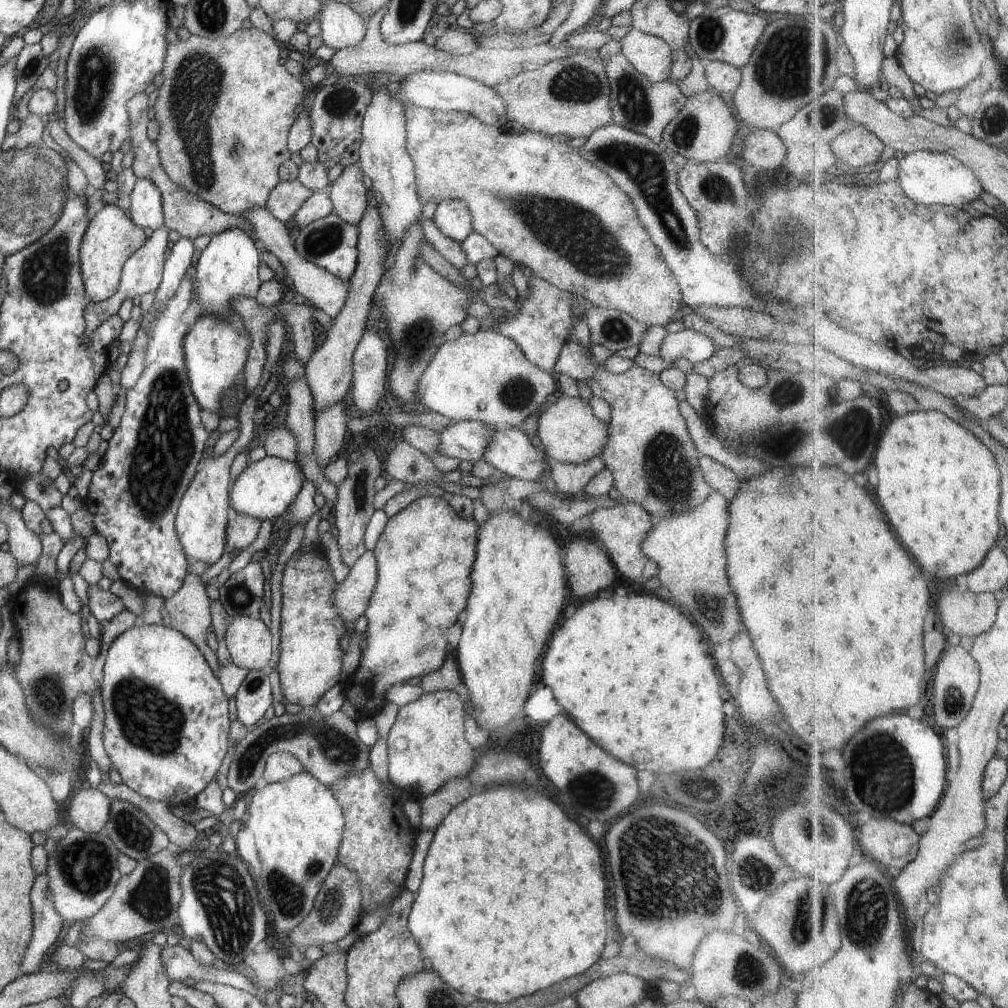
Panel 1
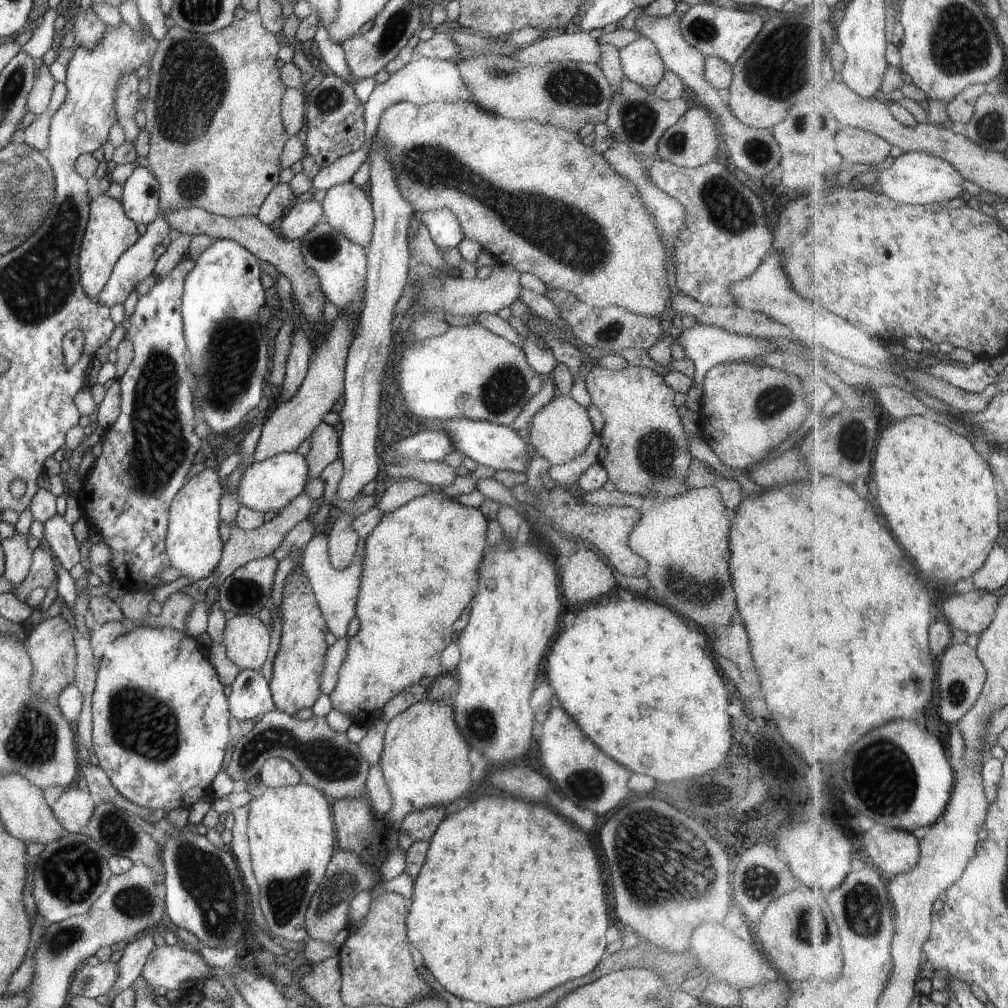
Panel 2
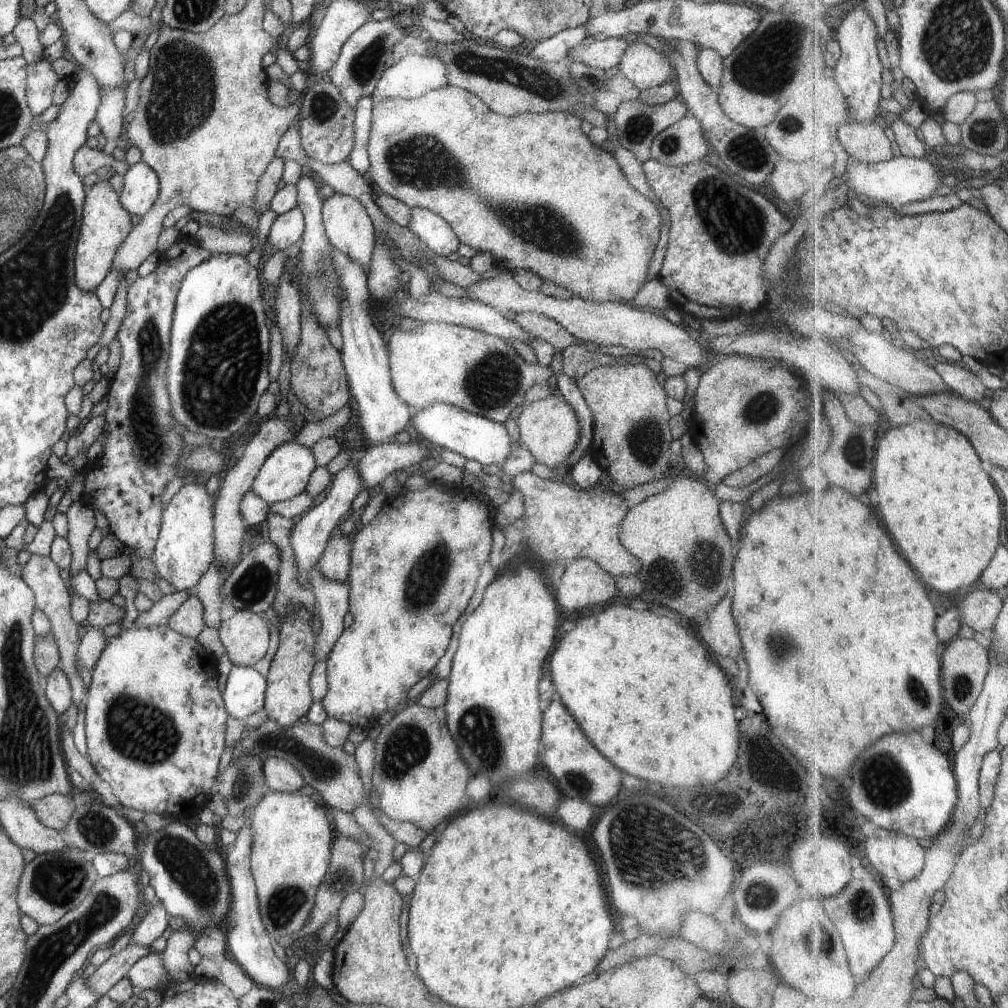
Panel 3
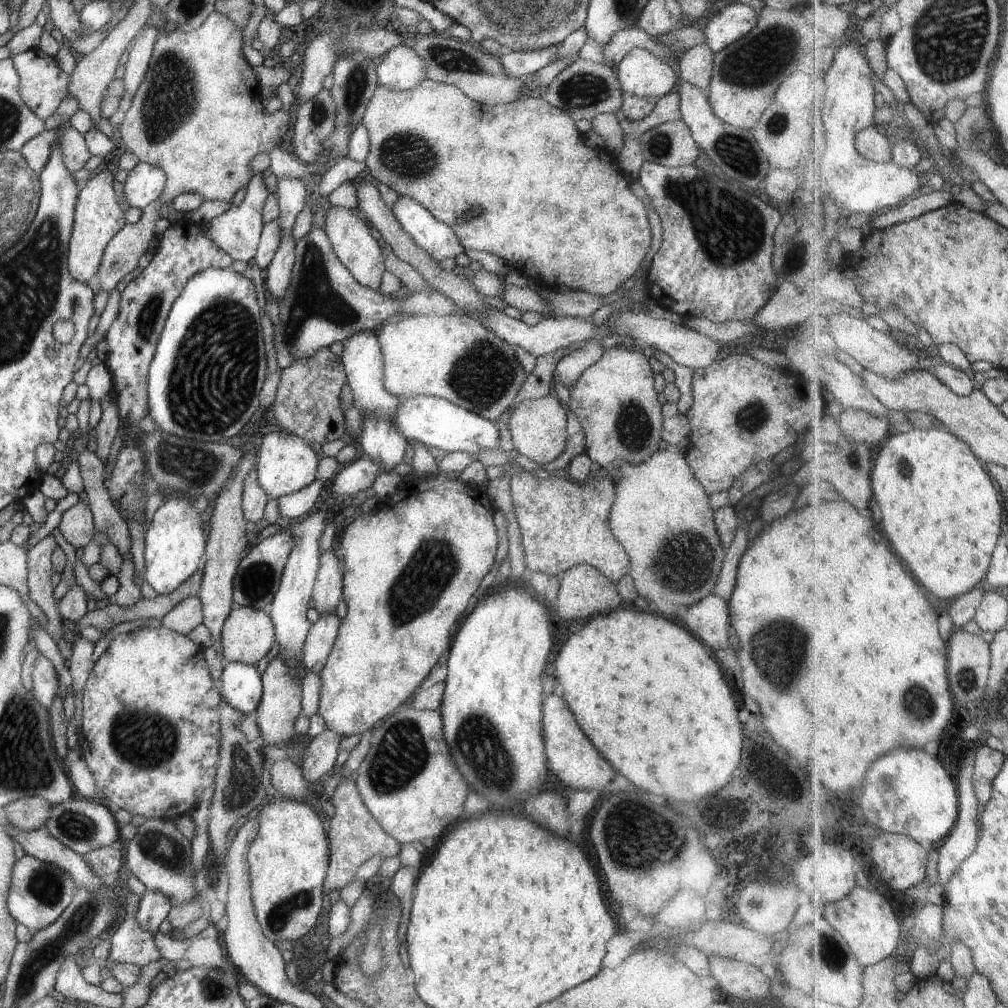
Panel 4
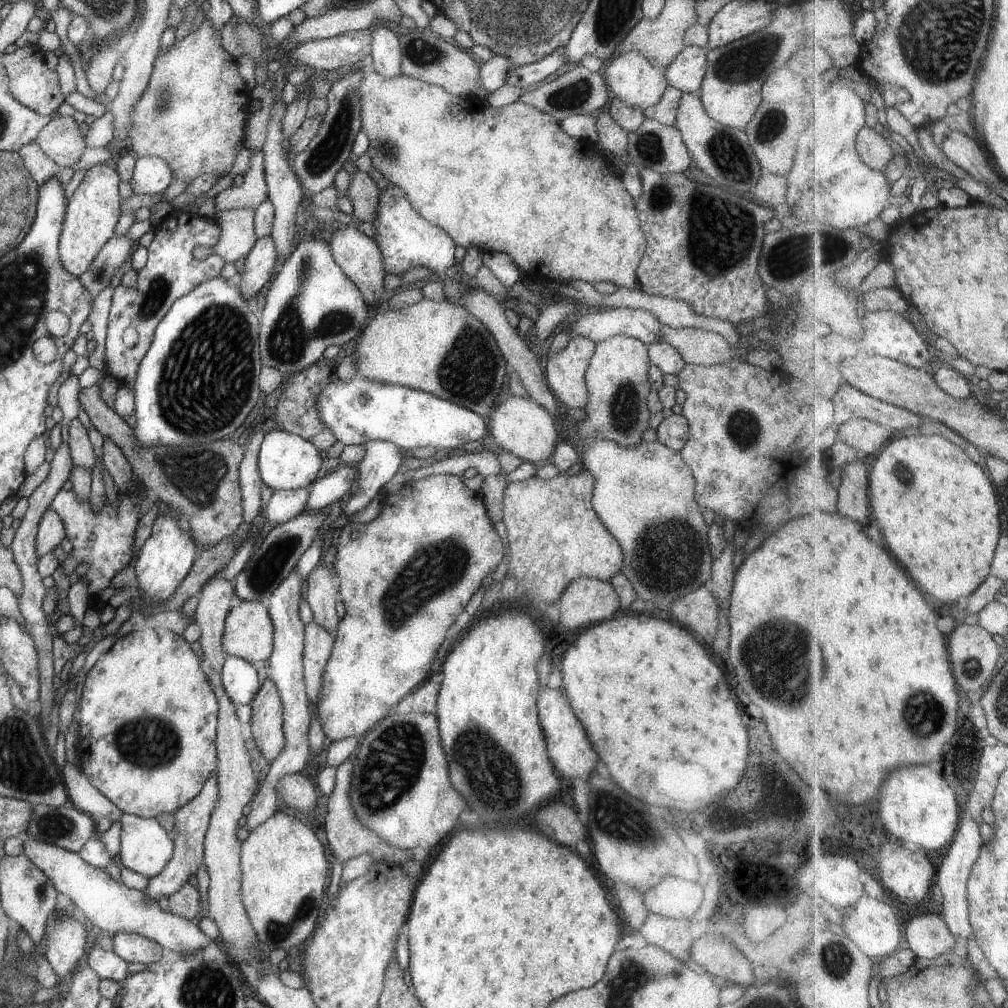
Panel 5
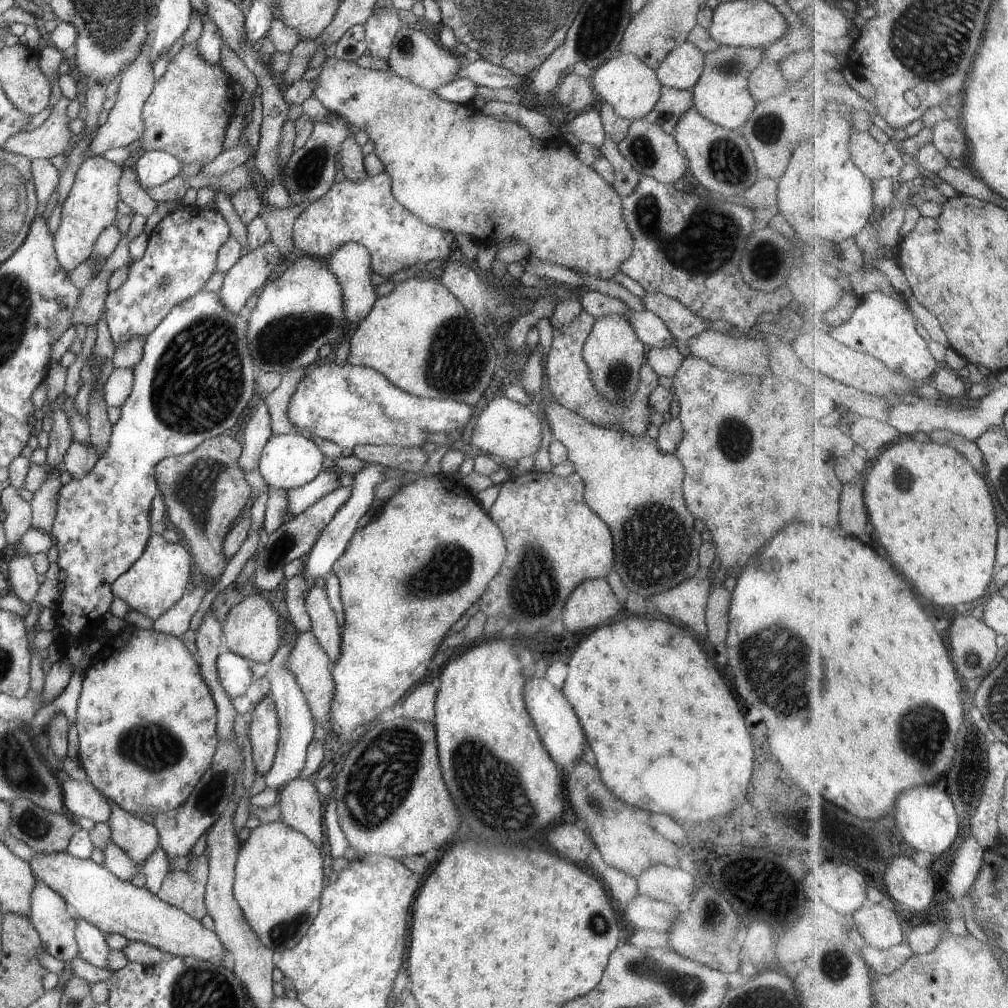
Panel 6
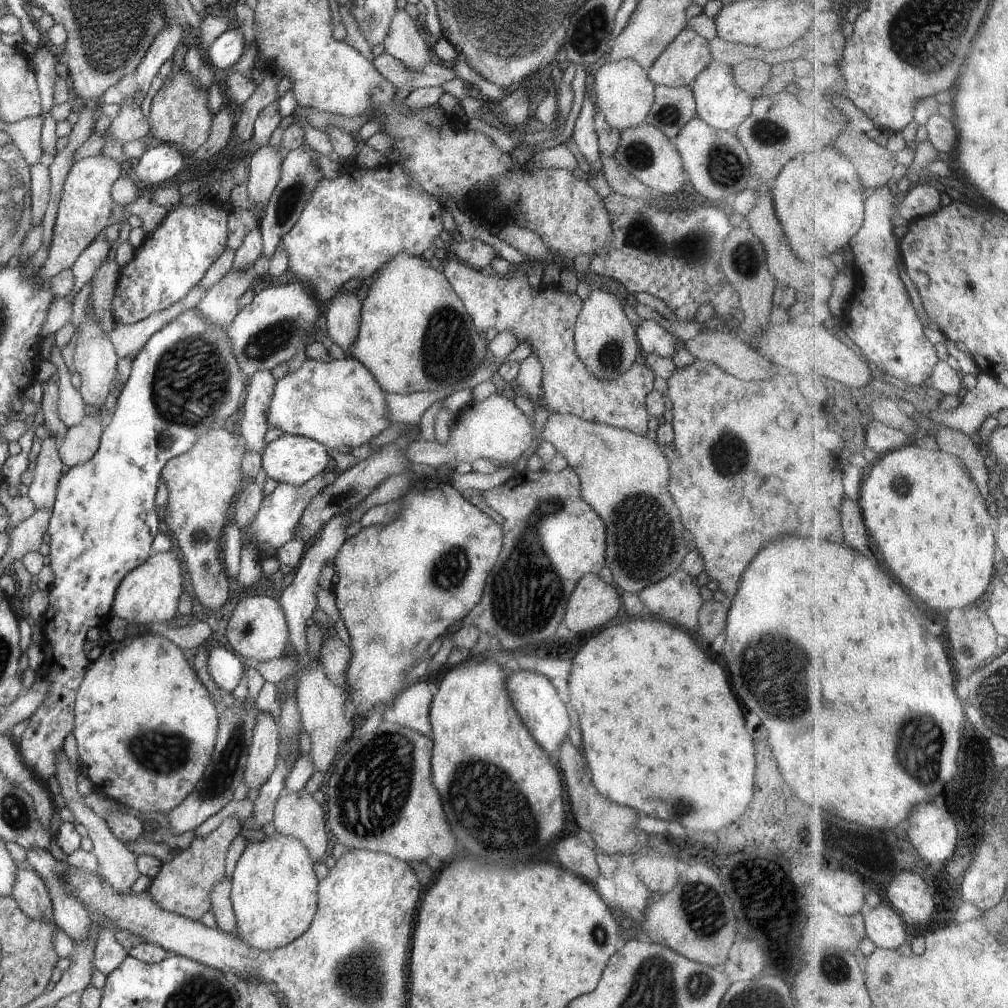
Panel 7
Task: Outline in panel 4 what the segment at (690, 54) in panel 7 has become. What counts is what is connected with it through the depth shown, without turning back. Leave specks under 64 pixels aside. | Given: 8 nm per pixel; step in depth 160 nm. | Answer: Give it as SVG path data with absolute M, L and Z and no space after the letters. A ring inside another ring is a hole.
M705 43L693 46L679 59L678 81L687 82L689 86L695 86L703 92L708 91L711 80L711 68L713 53Z

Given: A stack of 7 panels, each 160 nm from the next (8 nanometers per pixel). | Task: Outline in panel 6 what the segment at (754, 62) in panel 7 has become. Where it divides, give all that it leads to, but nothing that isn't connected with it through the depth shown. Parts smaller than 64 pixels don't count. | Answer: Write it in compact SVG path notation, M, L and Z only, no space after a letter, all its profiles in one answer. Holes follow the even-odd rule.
M763 60L750 73L747 88L755 101L780 95L787 90L786 80L780 71L780 63Z

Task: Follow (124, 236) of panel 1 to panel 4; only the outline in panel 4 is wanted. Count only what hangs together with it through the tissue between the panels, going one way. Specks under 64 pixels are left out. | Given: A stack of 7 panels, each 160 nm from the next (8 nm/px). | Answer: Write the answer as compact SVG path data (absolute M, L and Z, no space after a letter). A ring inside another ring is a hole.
M106 169L102 170L98 174L89 178L85 183L85 186L83 186L77 194L74 209L74 222L72 225L70 240L68 241L68 254L66 261L70 278L73 278L73 281L77 280L77 282L85 284L93 283L93 277L95 272L97 272L97 266L99 266L99 262L101 261L105 244L115 236L117 230L121 230L125 225L123 210L119 208L119 204L117 204L117 196L115 196L115 192L113 192L113 181L114 176L111 175L111 172Z

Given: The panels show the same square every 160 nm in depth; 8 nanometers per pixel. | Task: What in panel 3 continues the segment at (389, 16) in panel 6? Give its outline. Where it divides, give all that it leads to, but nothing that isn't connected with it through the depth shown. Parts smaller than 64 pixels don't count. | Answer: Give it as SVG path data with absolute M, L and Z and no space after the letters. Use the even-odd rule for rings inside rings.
M406 55L388 63L370 98L374 102L383 98L418 98L429 90L446 85L447 68L436 56Z

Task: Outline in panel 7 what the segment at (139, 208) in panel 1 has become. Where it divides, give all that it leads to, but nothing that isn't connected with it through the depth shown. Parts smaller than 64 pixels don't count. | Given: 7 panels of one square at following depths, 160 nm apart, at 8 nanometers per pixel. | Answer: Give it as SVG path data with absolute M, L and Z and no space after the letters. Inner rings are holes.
M160 143L141 153L135 166L136 177L150 189L165 183L181 171L183 152L173 145Z

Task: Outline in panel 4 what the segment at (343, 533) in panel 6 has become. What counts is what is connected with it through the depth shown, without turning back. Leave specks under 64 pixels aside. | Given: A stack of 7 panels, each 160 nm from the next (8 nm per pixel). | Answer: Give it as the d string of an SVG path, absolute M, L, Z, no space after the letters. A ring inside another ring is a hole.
M372 331L357 332L344 342L340 356L342 371L353 395L353 403L357 411L365 417L362 420L359 446L364 455L377 461L381 471L391 471L402 461L406 446L409 444L394 426L394 413L400 406L401 399L392 396L383 387L383 356L379 352L377 338Z

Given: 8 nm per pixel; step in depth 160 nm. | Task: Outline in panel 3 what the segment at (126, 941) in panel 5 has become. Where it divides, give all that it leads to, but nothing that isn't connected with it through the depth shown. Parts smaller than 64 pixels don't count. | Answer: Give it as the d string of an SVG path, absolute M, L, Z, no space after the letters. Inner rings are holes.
M128 944L123 950L113 954L110 958L107 958L105 962L99 964L95 971L89 978L85 978L85 984L100 996L105 995L105 992L109 990L117 980L120 980L125 976L127 970L133 966L133 964L143 958L147 954L151 954L153 949L151 946L139 946L139 944Z

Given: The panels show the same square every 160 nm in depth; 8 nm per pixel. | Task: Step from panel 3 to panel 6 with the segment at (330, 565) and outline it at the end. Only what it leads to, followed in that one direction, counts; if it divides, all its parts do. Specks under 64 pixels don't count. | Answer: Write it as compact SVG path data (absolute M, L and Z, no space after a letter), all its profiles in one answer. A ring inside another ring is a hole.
M311 586L304 598L304 607L310 618L310 631L333 664L339 658L341 633L324 586Z

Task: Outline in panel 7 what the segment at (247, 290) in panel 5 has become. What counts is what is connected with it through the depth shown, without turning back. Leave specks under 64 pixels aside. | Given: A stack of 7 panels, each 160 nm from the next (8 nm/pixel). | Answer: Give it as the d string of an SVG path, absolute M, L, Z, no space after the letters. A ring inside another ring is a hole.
M259 255L245 270L229 269L213 286L210 286L196 304L207 322L226 328L239 310L237 298L243 294L253 279L265 275L269 259Z

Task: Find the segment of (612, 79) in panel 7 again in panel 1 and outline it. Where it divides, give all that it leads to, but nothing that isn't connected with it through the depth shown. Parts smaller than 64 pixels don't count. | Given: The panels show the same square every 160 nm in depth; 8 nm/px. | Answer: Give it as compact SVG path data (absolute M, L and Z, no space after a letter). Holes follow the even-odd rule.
M631 28L620 39L620 52L625 60L650 83L668 79L671 52L661 38Z

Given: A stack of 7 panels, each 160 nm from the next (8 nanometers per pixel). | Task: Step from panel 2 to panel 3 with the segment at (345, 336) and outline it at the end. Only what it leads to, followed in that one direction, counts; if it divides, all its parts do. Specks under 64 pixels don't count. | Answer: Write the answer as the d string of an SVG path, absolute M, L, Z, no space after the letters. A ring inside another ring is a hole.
M274 415L267 417L265 422L259 426L257 434L255 434L245 446L241 457L236 460L232 468L227 470L225 478L221 480L221 486L219 486L214 495L212 522L213 560L219 563L223 578L231 572L236 562L243 556L243 534L245 534L247 527L239 511L239 502L243 494L252 486L254 477L257 475L265 458L267 458L267 454L271 452L275 446L283 444L283 442L287 442L287 440L292 440L293 438L293 426L291 426L289 420L279 420L279 418Z

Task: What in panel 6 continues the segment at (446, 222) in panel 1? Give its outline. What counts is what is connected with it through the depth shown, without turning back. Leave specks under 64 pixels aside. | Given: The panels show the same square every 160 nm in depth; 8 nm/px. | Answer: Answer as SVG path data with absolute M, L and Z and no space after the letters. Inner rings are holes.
M385 171L374 176L367 175L362 181L344 179L333 183L325 194L299 213L292 226L295 254L327 261L341 243L358 242L369 251L372 274L385 278L413 264L426 264L435 259L445 263L453 240L453 233L427 226L393 198L390 176Z

